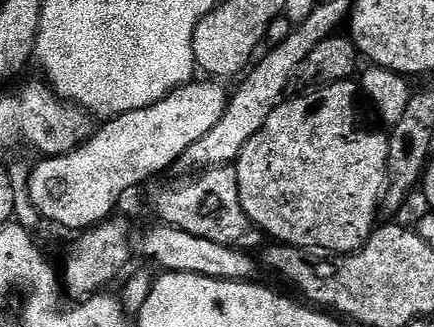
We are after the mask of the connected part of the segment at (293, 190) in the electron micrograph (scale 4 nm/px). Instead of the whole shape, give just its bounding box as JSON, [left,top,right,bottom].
[235,81,389,255]

